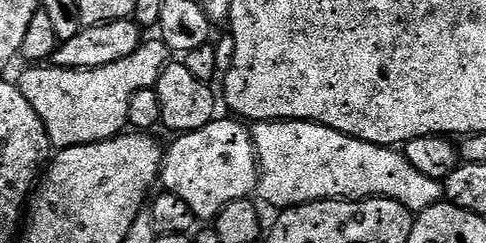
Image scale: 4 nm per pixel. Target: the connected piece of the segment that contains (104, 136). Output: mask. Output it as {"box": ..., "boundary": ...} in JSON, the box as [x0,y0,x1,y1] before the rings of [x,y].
{"box":[16,39,172,150],"boundary":[[[160,39],[153,40],[143,40],[142,46],[132,51],[128,59],[108,63],[108,67],[26,67],[30,69],[16,77],[19,91],[28,103],[32,103],[36,115],[40,115],[55,150],[111,141],[127,128],[128,103],[132,103],[132,95],[136,91],[155,88],[164,67],[172,60],[170,48]]]}

